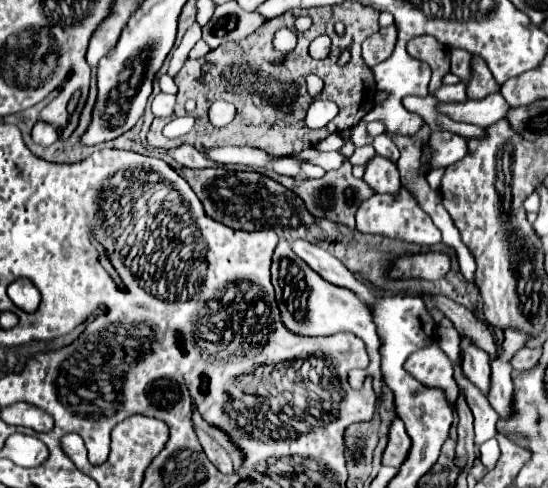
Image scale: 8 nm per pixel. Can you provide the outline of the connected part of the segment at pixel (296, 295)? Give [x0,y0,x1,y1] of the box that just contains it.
[272,238,383,398]

